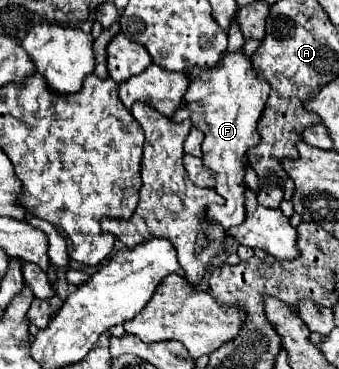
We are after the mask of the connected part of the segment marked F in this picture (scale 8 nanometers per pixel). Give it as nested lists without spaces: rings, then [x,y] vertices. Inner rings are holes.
[[[240,52],[236,54],[224,54],[224,66],[212,68],[206,72],[200,72],[198,78],[194,78],[192,86],[188,86],[182,106],[172,116],[172,122],[188,118],[194,128],[204,132],[204,152],[210,156],[218,156],[218,162],[204,162],[206,168],[214,172],[216,186],[214,190],[224,196],[224,204],[218,208],[208,208],[208,220],[218,222],[224,226],[224,230],[230,230],[230,226],[236,226],[244,222],[244,154],[250,146],[260,142],[260,134],[256,130],[256,124],[262,116],[262,110],[268,100],[270,86],[268,82],[256,78],[256,72],[252,70],[252,62]]]

